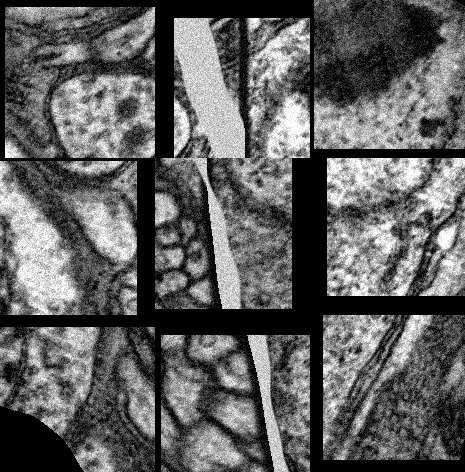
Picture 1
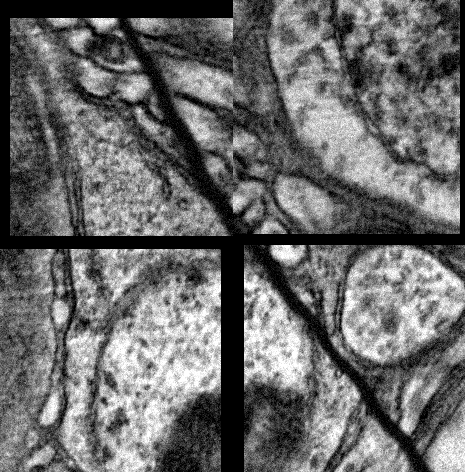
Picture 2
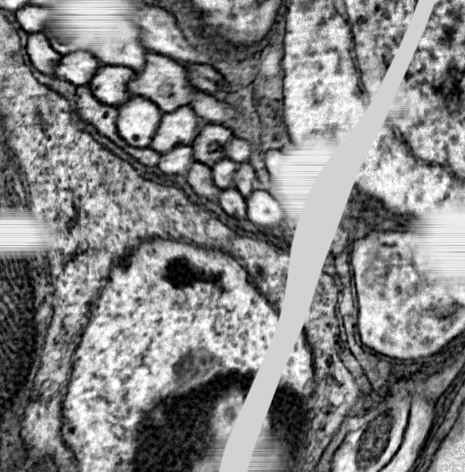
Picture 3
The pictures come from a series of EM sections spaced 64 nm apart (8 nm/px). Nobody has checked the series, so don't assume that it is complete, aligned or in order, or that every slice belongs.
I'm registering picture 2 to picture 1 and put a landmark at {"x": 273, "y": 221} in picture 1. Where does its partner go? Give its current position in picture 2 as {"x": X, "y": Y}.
{"x": 194, "y": 267}

